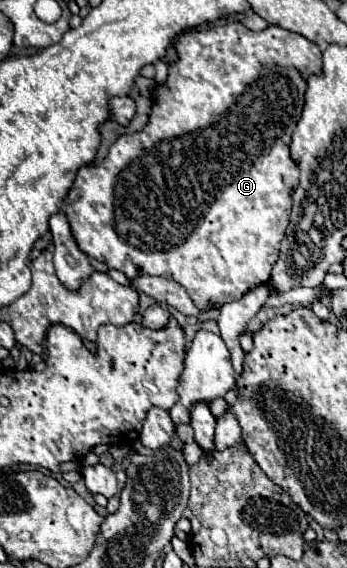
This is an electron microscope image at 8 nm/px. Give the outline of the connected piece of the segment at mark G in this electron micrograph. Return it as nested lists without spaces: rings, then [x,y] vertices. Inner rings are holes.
[[[242,23],[214,25],[208,29],[190,29],[176,37],[174,49],[178,59],[168,67],[166,83],[160,83],[152,89],[152,109],[148,123],[136,133],[122,133],[108,149],[106,157],[98,165],[82,165],[76,173],[74,185],[66,195],[66,217],[72,229],[72,235],[88,257],[106,263],[110,269],[122,271],[126,277],[136,279],[140,275],[158,275],[178,281],[190,295],[190,299],[204,311],[208,301],[214,301],[218,307],[230,301],[240,299],[246,291],[264,285],[270,279],[270,271],[280,255],[280,243],[286,235],[292,209],[292,193],[298,185],[298,163],[290,155],[290,141],[294,127],[300,119],[304,105],[306,79],[312,73],[322,73],[322,51],[316,43],[306,37],[286,31],[276,25],[268,25],[264,31],[250,31]]]

